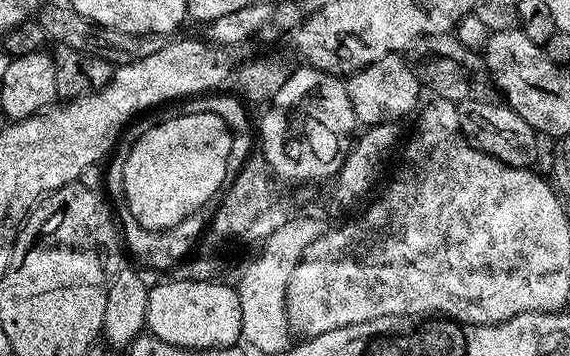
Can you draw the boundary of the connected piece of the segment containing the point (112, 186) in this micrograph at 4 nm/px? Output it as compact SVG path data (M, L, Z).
M138 122L131 123L129 126L123 128L117 144L112 149L112 155L105 165L105 167L107 166L107 193L105 192L105 195L111 201L118 200L118 205L115 203L112 211L120 229L121 239L124 241L125 251L129 255L131 252L146 268L174 268L178 263L179 267L193 253L194 249L197 248L198 241L202 239L202 236L206 232L206 227L210 224L210 219L214 216L215 205L213 203L206 204L200 210L188 214L188 218L184 218L184 222L176 222L176 226L172 226L163 232L148 230L144 226L140 226L140 222L136 222L136 218L132 218L132 210L128 210L128 206L125 202L122 202L126 198L124 194L124 162L128 158L128 154L132 154L132 146L136 146L136 142L142 137L143 131L143 125L138 125Z

